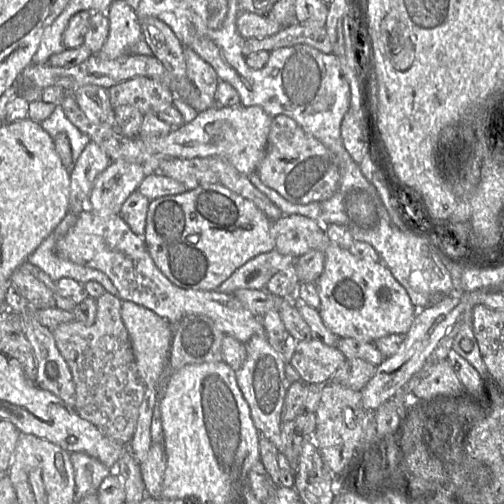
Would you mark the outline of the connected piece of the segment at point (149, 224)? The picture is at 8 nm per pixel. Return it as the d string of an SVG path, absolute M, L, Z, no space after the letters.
M216 183L151 200L143 239L156 266L174 285L200 291L217 290L246 262L275 249L273 221L251 200Z

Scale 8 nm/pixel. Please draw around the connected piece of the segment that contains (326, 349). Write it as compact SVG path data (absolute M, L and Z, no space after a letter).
M312 339L296 343L289 364L305 384L323 386L345 361L346 357L336 347Z

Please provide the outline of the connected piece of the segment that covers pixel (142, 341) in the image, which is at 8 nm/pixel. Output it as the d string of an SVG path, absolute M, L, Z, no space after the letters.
M127 300L122 301L120 314L131 340L137 371L141 380L146 387L159 386L161 377L168 369L173 326L155 312Z

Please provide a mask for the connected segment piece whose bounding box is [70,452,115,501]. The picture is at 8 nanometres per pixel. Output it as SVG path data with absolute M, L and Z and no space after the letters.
M71 452L70 458L75 474L76 501L89 494L97 493L103 479L115 471L84 452Z

